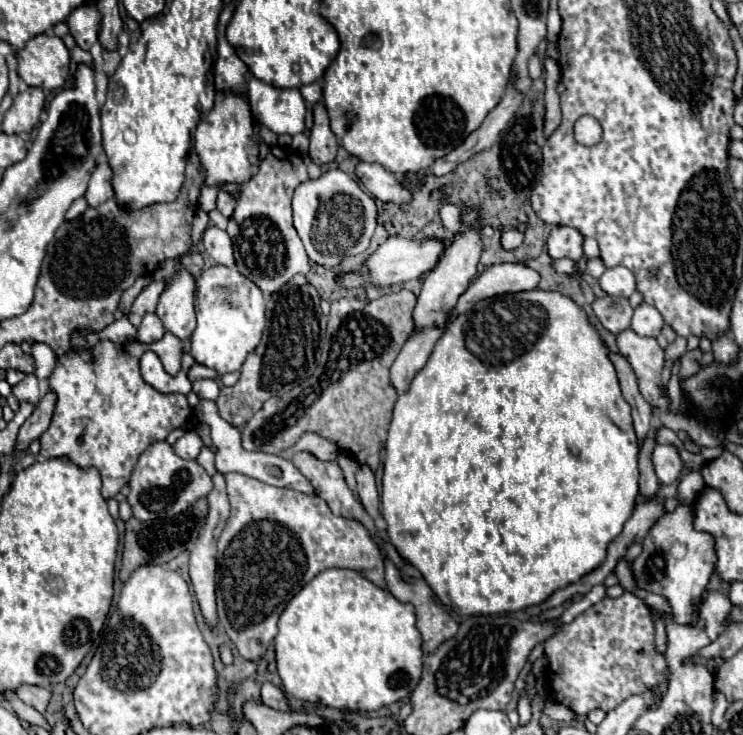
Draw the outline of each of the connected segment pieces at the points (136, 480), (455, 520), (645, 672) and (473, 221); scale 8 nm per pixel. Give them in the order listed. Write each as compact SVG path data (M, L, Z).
M166 441L152 443L140 455L128 485L130 485L128 503L132 505L134 517L140 521L156 521L156 519L174 517L212 491L210 475L196 461L186 461L178 457L172 445L168 445Z
M532 289L532 291L520 291L520 293L506 293L500 297L492 297L492 299L482 299L474 305L474 309L470 309L468 313L458 315L452 323L448 323L444 335L436 341L434 351L428 359L428 363L424 365L424 369L414 377L414 381L410 383L408 393L400 395L396 405L394 405L394 417L392 417L392 425L388 431L388 441L386 441L386 457L384 457L384 477L382 477L382 517L388 523L388 537L392 541L392 545L398 549L398 553L402 557L406 557L426 579L426 583L432 587L432 591L438 595L438 599L452 611L456 611L458 615L492 615L492 613L510 613L510 611L520 611L526 609L530 605L540 605L544 603L556 589L564 589L564 585L572 585L572 581L580 581L580 577L584 577L584 573L590 573L592 569L596 569L596 565L600 565L606 557L606 549L608 543L620 535L622 525L628 521L628 517L634 511L634 503L638 497L638 441L634 435L634 427L632 427L632 417L630 417L630 405L624 401L620 385L618 385L618 377L616 377L616 369L610 361L610 351L604 345L602 337L598 335L598 331L592 327L592 323L588 321L588 315L584 313L584 309L574 303L570 297L558 293L558 291L542 291L542 289Z
M622 593L618 599L604 597L600 603L580 613L570 625L562 625L544 643L544 653L548 657L546 673L554 699L578 715L586 715L592 709L612 711L616 709L616 705L620 705L620 701L628 699L630 695L644 693L644 689L656 689L656 705L652 705L652 709L656 709L668 689L668 677L666 677L668 669L664 655L656 653L654 623L650 611L644 605L644 601L634 597L632 593Z
M470 209L462 211L460 221L472 225L474 229L456 233L450 239L450 245L448 245L446 253L442 255L440 263L426 275L426 279L422 283L422 291L418 295L418 303L416 303L414 313L412 313L414 315L414 329L416 331L426 329L426 327L444 327L448 323L448 315L456 307L458 297L468 289L472 277L476 275L476 263L478 263L478 259L482 255L482 237L478 233L478 229L480 229L478 217L480 217L478 211L470 211Z

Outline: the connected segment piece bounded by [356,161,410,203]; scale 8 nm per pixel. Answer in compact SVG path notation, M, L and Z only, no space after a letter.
M360 161L356 165L356 175L370 191L370 195L380 201L392 201L392 203L410 201L410 193L406 191L406 187L398 183L398 179L378 163Z

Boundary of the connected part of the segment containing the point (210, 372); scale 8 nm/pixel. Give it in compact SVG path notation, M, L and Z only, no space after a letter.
M194 363L190 369L188 369L188 379L190 381L196 381L196 379L218 379L218 373L214 369L208 369L204 365L198 365Z

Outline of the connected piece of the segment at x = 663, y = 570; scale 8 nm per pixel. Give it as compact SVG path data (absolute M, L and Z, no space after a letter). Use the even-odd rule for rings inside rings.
M678 505L674 511L664 513L648 531L642 541L642 553L634 559L632 571L640 589L664 595L670 601L676 623L690 623L694 613L694 599L700 599L714 573L716 553L710 533L694 529L692 505ZM682 543L686 547L682 557L674 557L672 545Z

